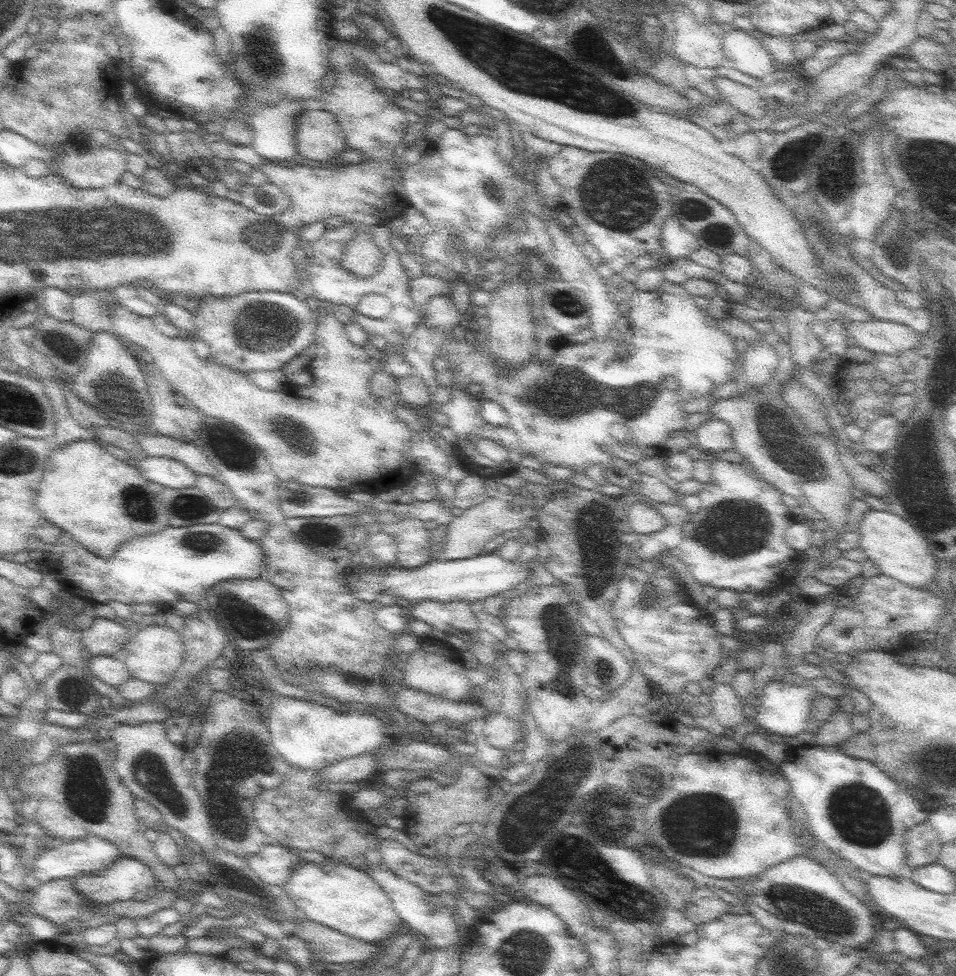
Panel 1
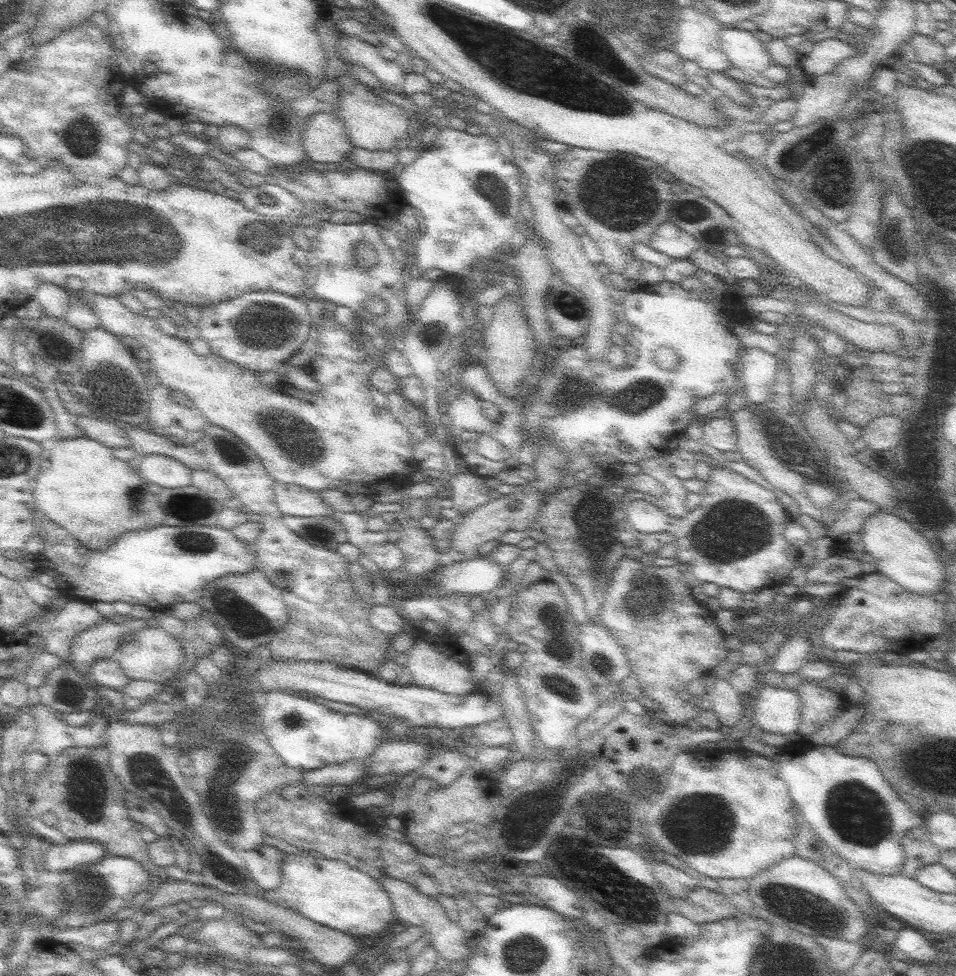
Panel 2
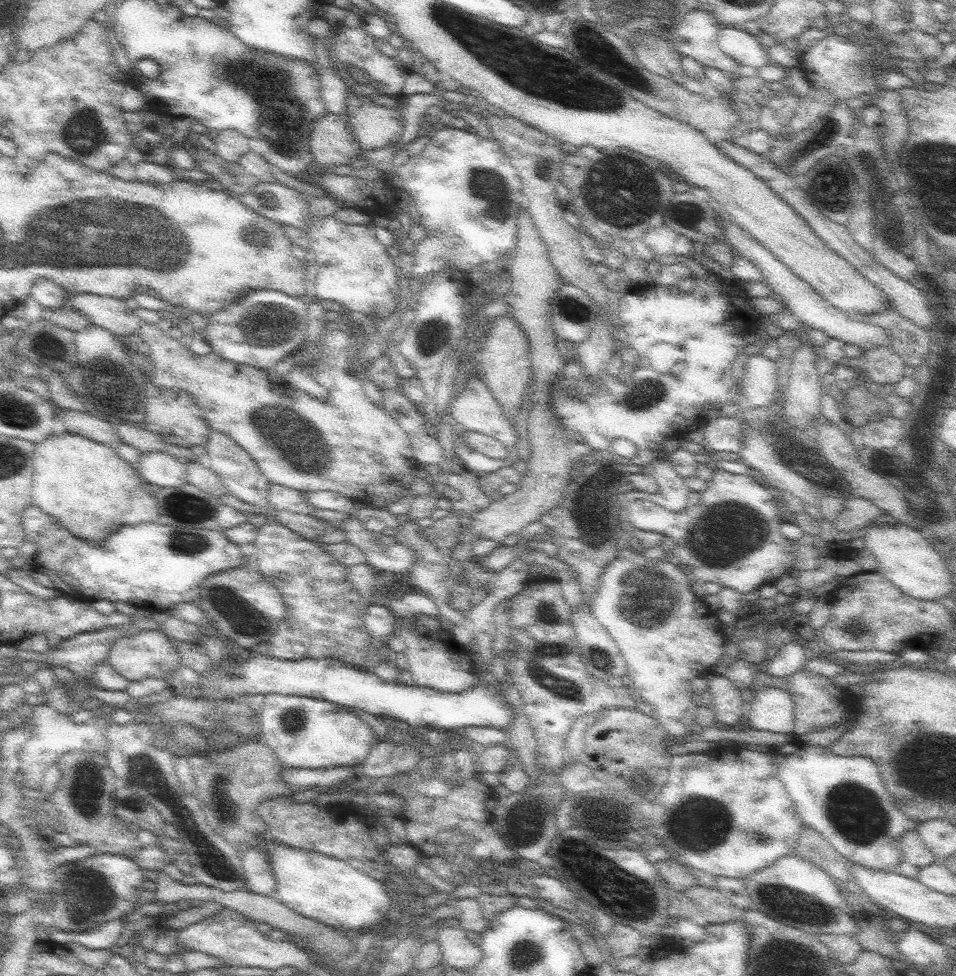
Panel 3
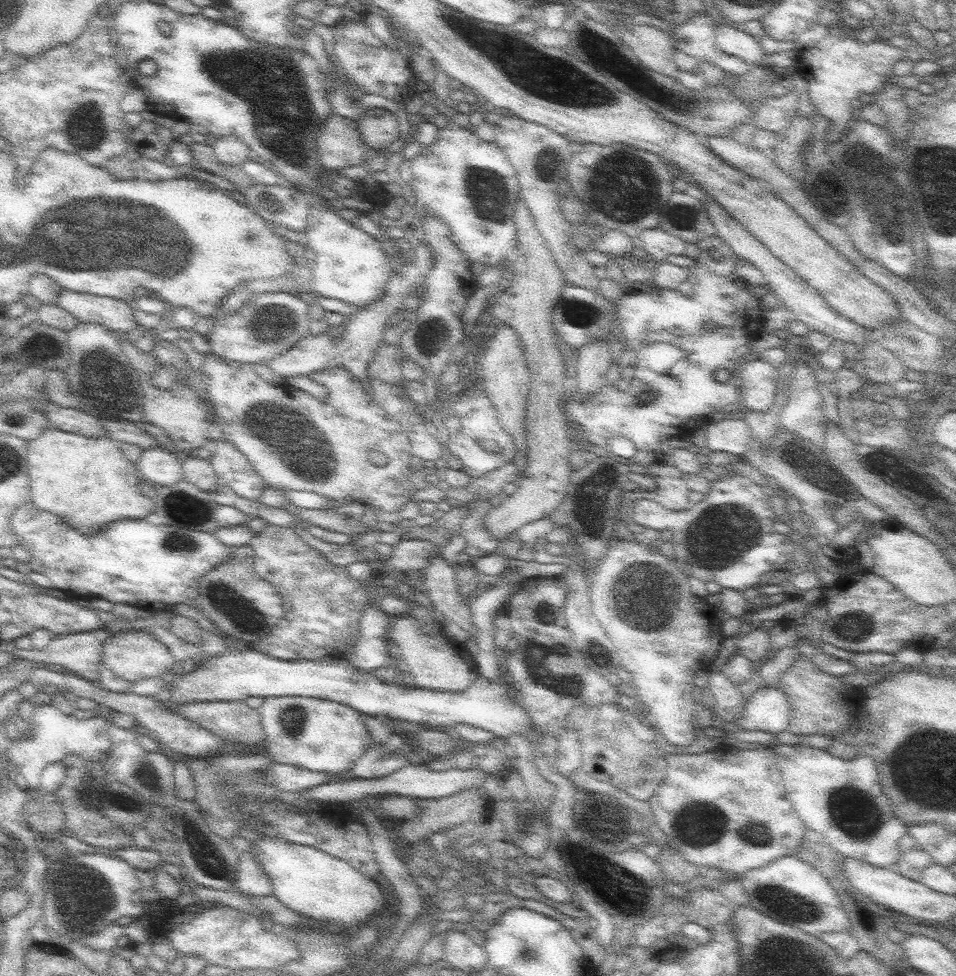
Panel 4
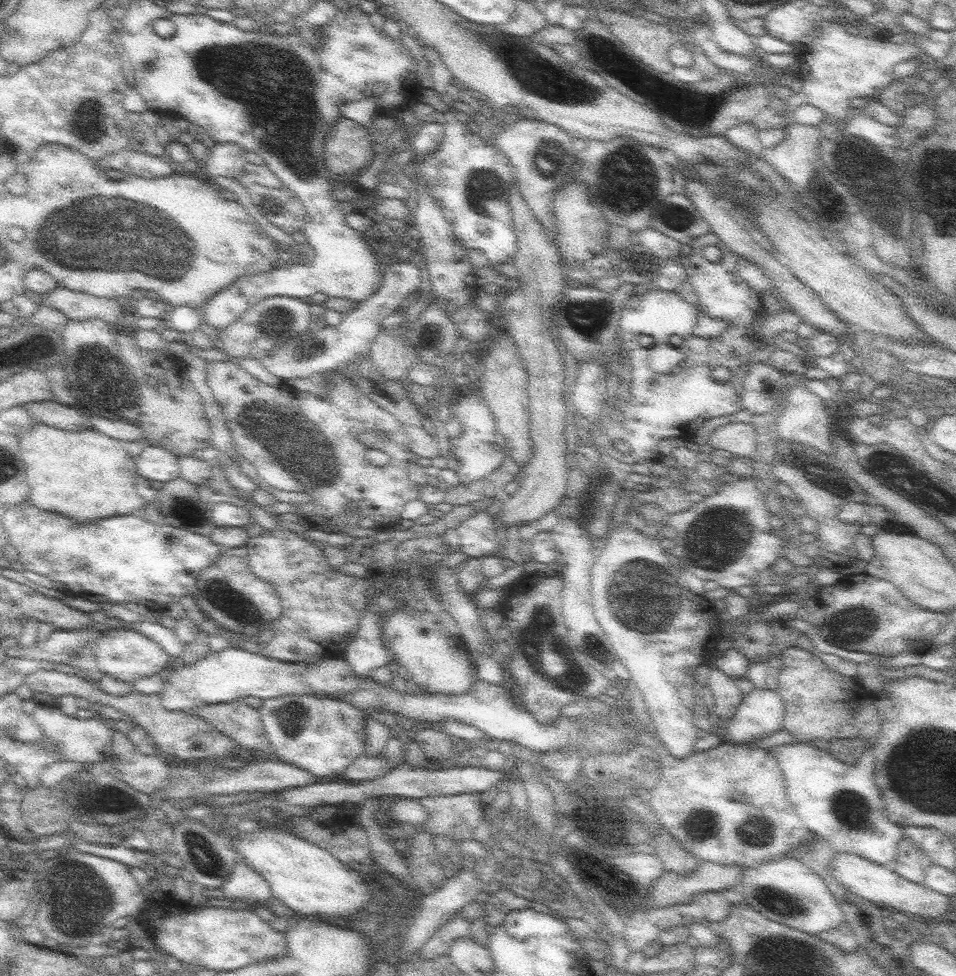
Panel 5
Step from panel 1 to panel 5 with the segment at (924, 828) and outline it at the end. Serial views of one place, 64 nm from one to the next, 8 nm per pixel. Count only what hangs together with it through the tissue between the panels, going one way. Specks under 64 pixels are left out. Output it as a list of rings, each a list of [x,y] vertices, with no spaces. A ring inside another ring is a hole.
[[[903,836],[897,844],[897,860],[891,864],[891,868],[903,876],[905,880],[911,880],[913,884],[923,884],[927,870],[933,866],[929,856],[909,838]]]

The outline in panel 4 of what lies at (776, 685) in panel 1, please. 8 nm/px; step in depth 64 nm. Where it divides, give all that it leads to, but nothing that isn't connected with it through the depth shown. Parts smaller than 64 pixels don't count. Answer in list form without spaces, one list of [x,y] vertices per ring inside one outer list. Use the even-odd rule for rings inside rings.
[[[759,686],[759,690],[745,702],[741,718],[735,720],[737,732],[785,732],[789,728],[789,712],[789,700],[779,686]]]

